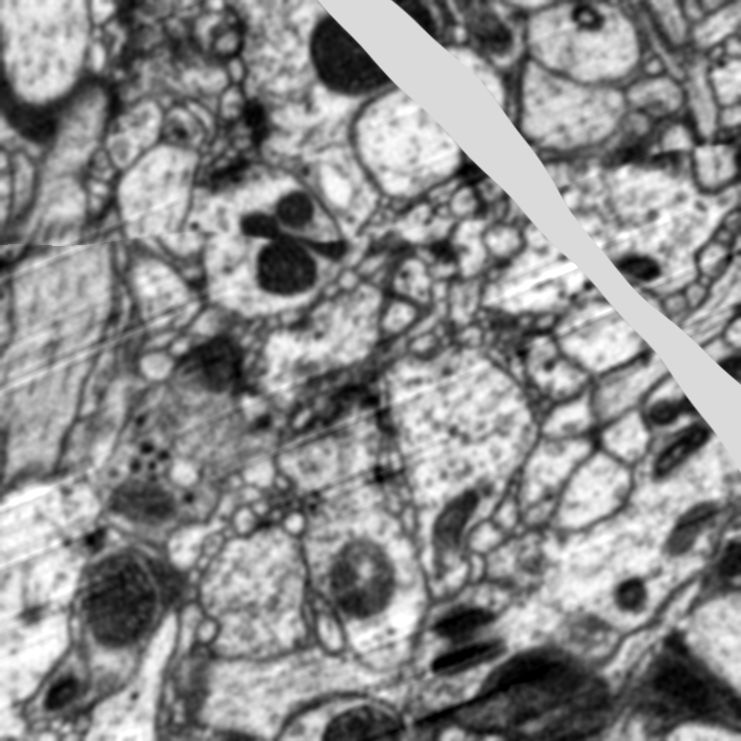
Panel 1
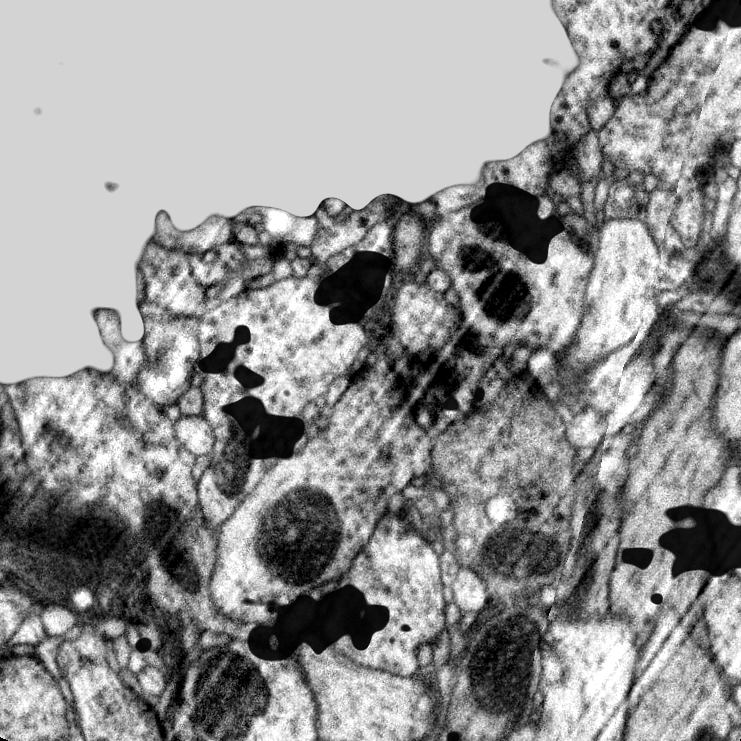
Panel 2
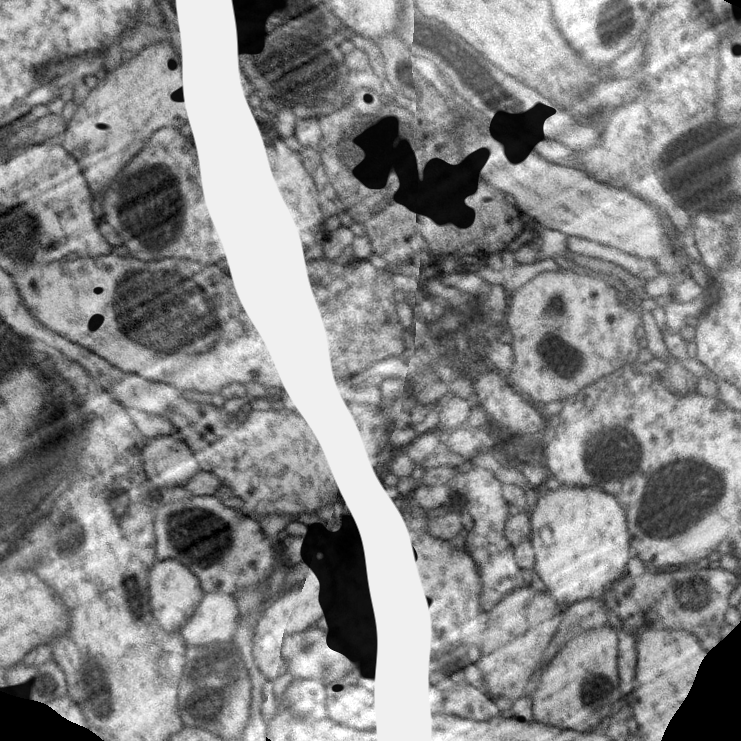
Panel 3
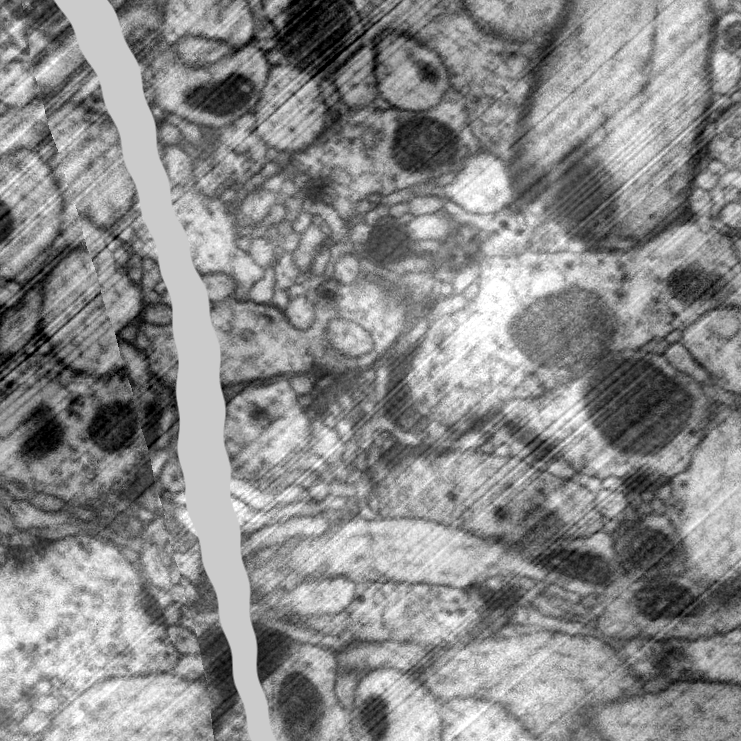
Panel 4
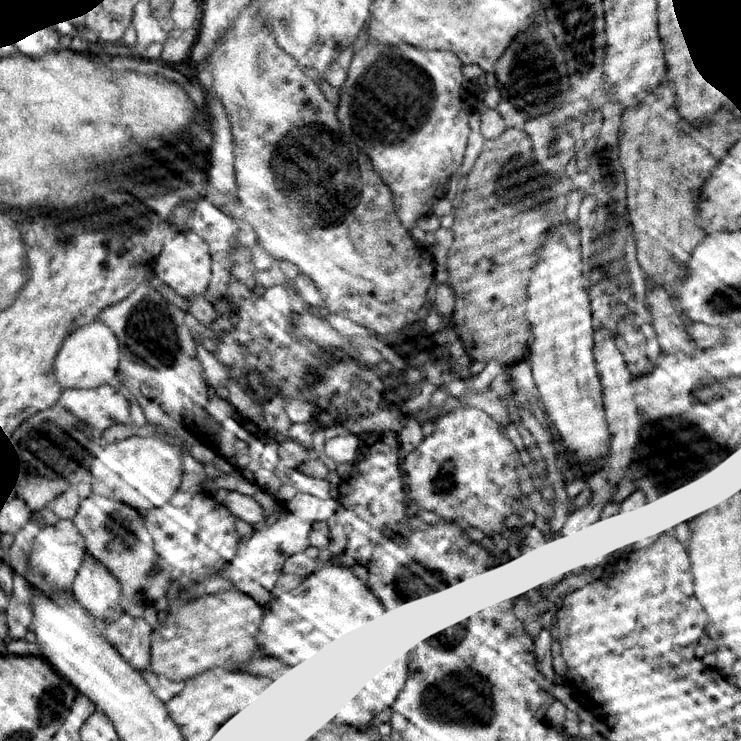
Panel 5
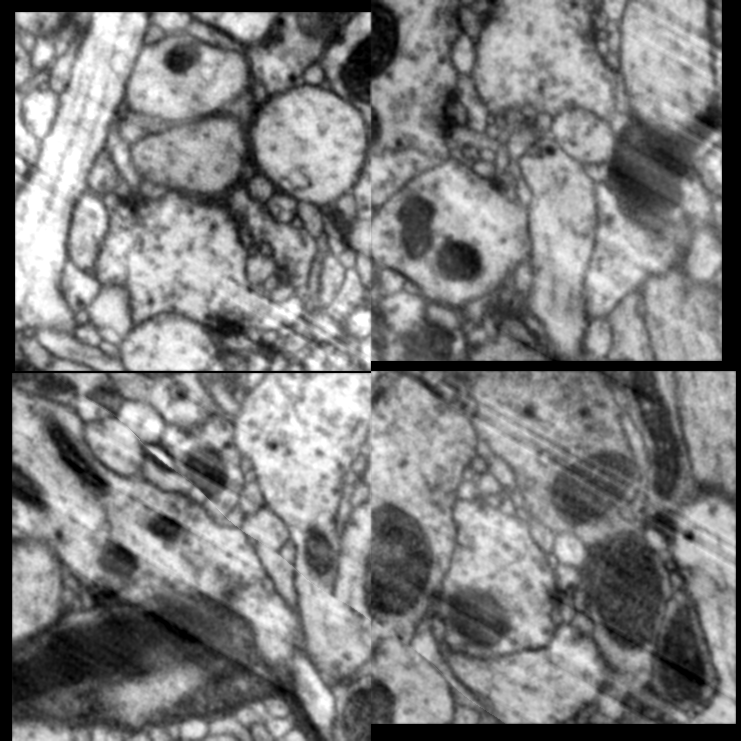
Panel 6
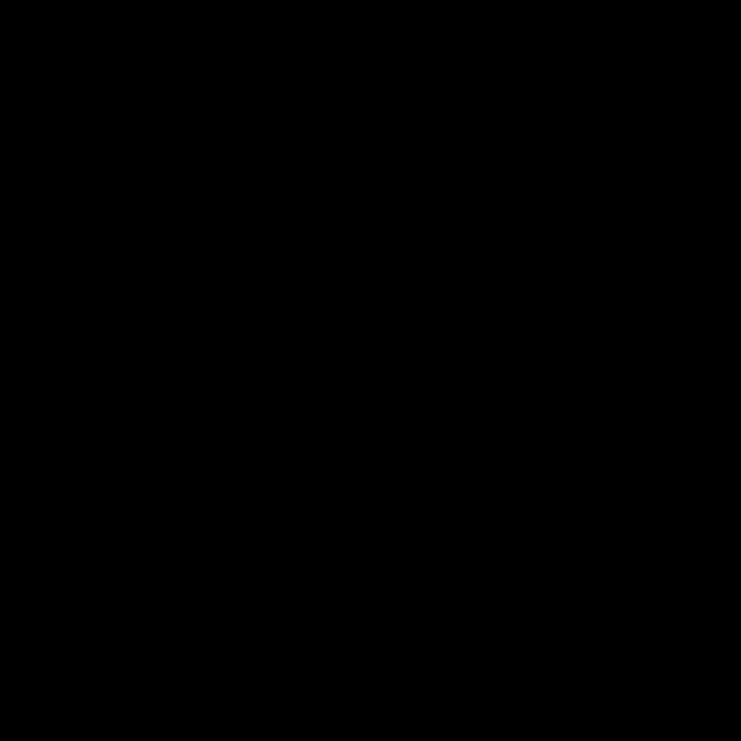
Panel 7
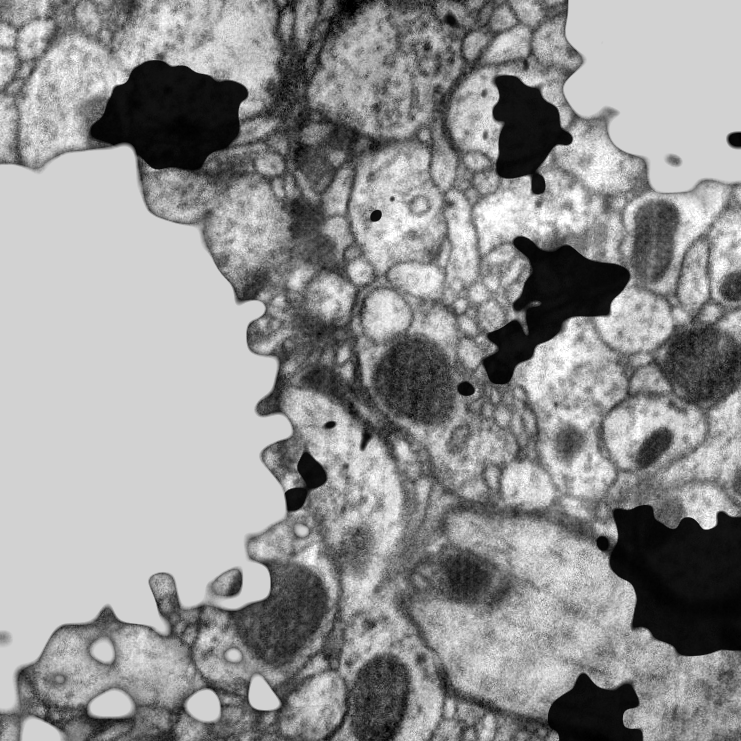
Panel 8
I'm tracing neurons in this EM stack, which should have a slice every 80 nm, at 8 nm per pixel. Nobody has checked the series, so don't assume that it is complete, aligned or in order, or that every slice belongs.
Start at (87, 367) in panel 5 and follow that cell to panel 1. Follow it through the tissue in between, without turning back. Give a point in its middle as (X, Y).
(601, 486)

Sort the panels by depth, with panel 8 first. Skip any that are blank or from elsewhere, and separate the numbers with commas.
8, 4, 5, 3, 6, 2, 1

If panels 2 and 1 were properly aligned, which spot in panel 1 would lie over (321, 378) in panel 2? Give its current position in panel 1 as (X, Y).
(406, 428)

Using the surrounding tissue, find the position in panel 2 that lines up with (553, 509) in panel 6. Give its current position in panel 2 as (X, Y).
(470, 558)

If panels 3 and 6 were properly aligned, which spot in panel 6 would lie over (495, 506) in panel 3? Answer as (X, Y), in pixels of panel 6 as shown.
(293, 240)

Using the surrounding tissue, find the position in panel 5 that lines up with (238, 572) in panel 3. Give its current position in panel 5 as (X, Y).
(151, 385)

